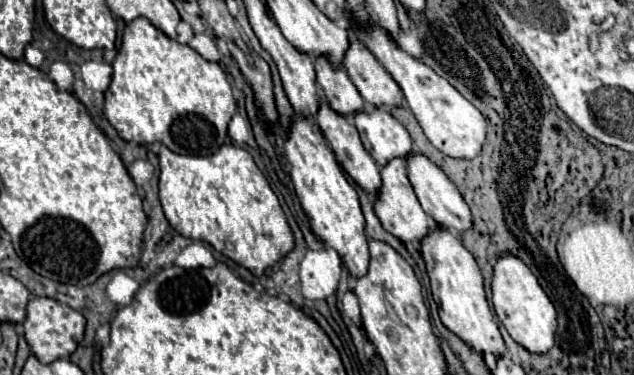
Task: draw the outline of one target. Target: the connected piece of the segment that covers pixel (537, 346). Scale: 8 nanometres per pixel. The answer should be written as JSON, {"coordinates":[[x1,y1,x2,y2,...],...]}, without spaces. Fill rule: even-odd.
{"coordinates":[[504,255,496,261,492,279,492,303,500,323,506,327,506,331,518,345,522,345,530,353,546,353,554,347,556,309,536,281,534,273,520,259]]}

